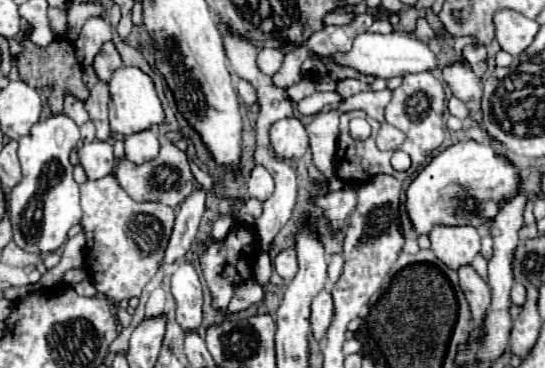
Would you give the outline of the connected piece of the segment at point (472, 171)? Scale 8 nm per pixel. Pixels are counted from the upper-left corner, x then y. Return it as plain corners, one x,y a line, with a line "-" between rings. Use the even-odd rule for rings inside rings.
460,141
438,153
410,183
406,191
406,211
418,233
428,233
434,225
478,227
498,213
498,203
510,199
520,189
520,169
510,159
500,159
492,145
482,141

